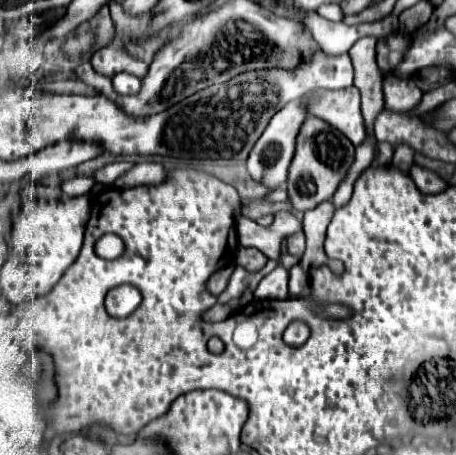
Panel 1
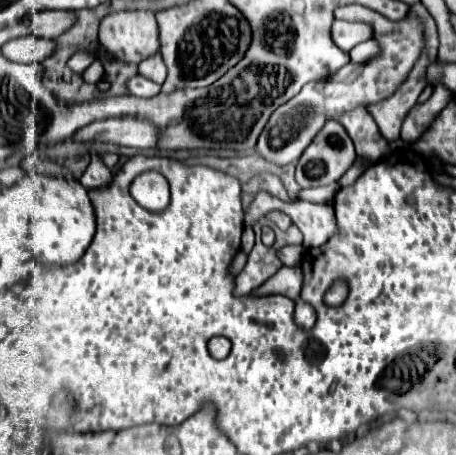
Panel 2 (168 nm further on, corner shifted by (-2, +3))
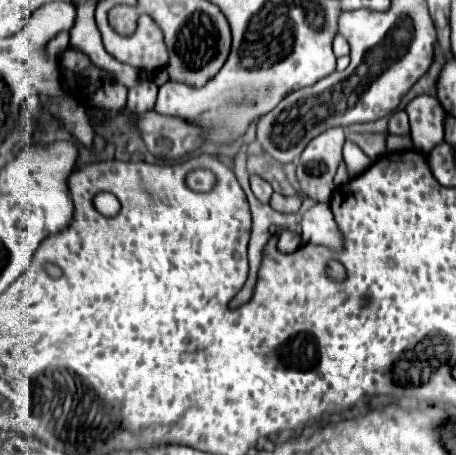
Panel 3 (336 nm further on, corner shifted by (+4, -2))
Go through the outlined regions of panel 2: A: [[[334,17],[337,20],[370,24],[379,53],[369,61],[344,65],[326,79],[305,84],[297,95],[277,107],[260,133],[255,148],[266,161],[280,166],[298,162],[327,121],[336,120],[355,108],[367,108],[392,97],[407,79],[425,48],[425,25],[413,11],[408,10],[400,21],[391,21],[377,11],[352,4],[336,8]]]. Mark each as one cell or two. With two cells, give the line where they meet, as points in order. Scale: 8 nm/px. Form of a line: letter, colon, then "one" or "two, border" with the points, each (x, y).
A: one

